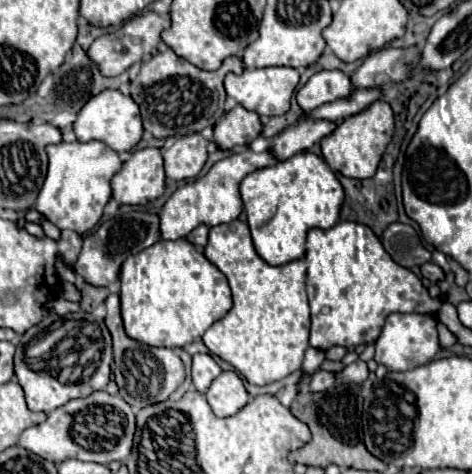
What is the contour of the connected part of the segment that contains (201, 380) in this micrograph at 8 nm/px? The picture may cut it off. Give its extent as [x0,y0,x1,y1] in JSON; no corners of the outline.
[193,355,221,393]

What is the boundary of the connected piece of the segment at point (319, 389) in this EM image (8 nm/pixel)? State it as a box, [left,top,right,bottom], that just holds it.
[309,369,333,393]

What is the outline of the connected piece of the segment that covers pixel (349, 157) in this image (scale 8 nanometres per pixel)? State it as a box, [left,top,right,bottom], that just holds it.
[321,101,393,179]

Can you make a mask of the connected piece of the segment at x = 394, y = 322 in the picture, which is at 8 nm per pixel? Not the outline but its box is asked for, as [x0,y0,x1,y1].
[375,313,437,371]

